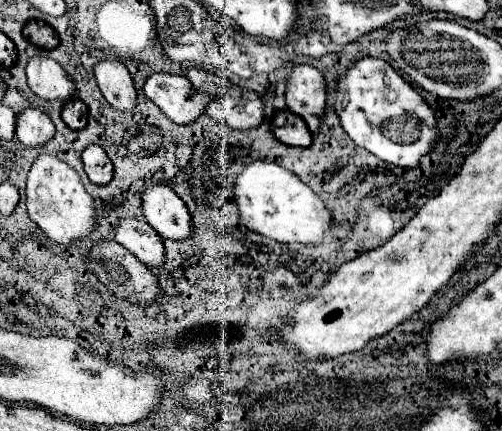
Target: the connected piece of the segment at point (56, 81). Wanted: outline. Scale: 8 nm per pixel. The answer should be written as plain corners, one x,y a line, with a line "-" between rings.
49,57
29,59
27,83
31,91
45,101
53,101
53,99
65,101
77,93
75,81
71,79
71,75
57,61

